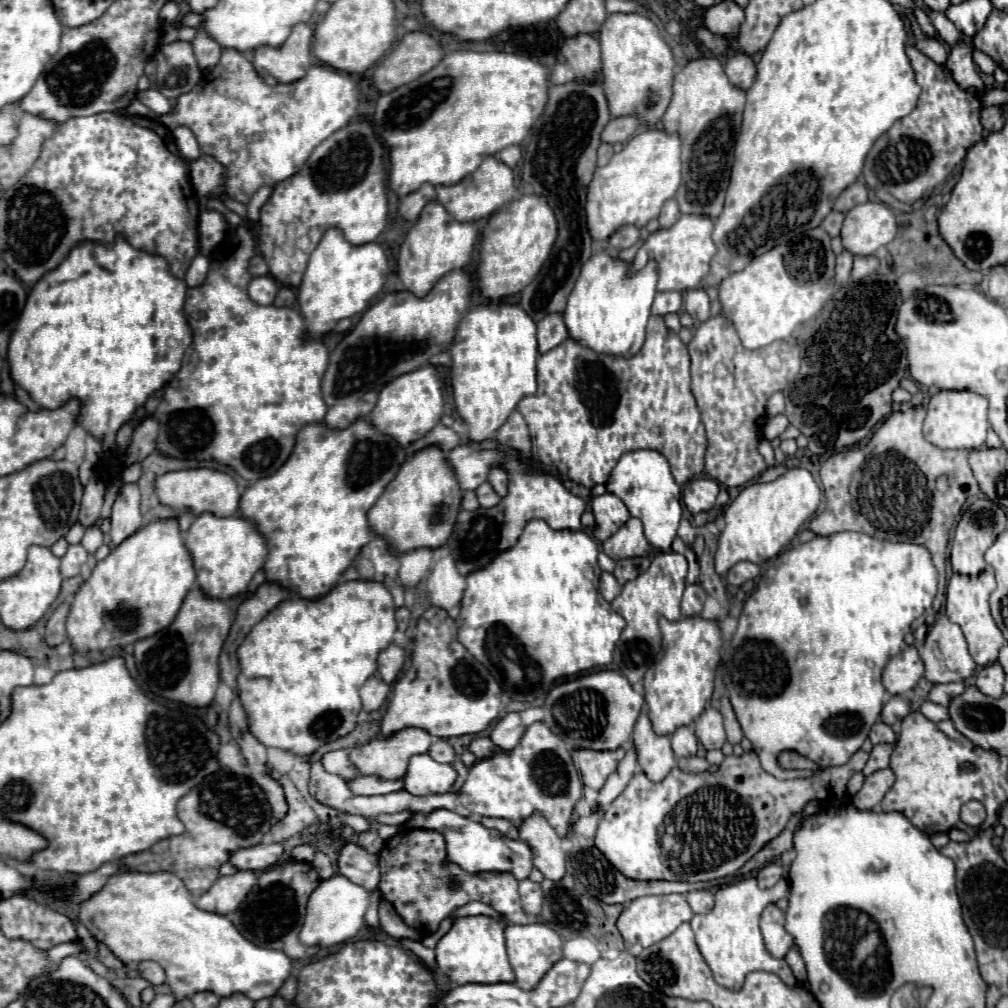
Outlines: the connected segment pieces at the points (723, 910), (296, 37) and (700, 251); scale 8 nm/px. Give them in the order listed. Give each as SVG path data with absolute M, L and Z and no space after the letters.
M742 878L732 884L724 884L714 894L714 908L706 914L696 914L692 918L692 930L696 934L696 944L700 948L702 958L710 966L714 980L730 990L740 990L744 984L744 978L748 972L764 970L764 972L776 972L788 986L796 986L796 978L790 972L790 966L786 960L772 960L770 952L764 946L758 922L762 910L784 898L788 894L788 882L780 880L776 886L768 890L760 890L756 884L756 878Z
M296 24L280 48L254 48L252 64L268 84L288 84L300 80L310 68L312 28Z
M680 216L680 220L672 228L662 228L648 236L644 246L638 250L634 258L634 270L640 270L646 266L648 258L654 258L658 262L660 280L658 290L690 290L698 288L702 278L710 270L710 260L716 254L716 244L712 240L712 228L714 220L710 216Z

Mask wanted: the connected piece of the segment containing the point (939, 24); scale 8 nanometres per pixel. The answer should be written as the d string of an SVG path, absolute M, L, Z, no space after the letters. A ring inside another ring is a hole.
M932 12L932 14L930 14L930 20L932 20L932 24L936 26L936 30L938 30L938 34L940 34L940 38L942 38L944 42L948 42L950 46L960 44L960 40L962 40L960 32L954 28L954 24L952 24L942 12Z

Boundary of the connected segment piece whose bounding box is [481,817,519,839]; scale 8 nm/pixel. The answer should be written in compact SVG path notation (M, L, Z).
M483 817L481 823L486 826L486 828L495 829L502 832L504 836L510 839L518 838L518 829L515 828L512 823L504 818L493 818L493 817Z

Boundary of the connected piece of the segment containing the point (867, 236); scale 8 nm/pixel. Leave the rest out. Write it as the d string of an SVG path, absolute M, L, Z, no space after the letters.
M866 202L852 208L842 224L842 244L854 256L870 256L896 236L894 212L882 202Z

